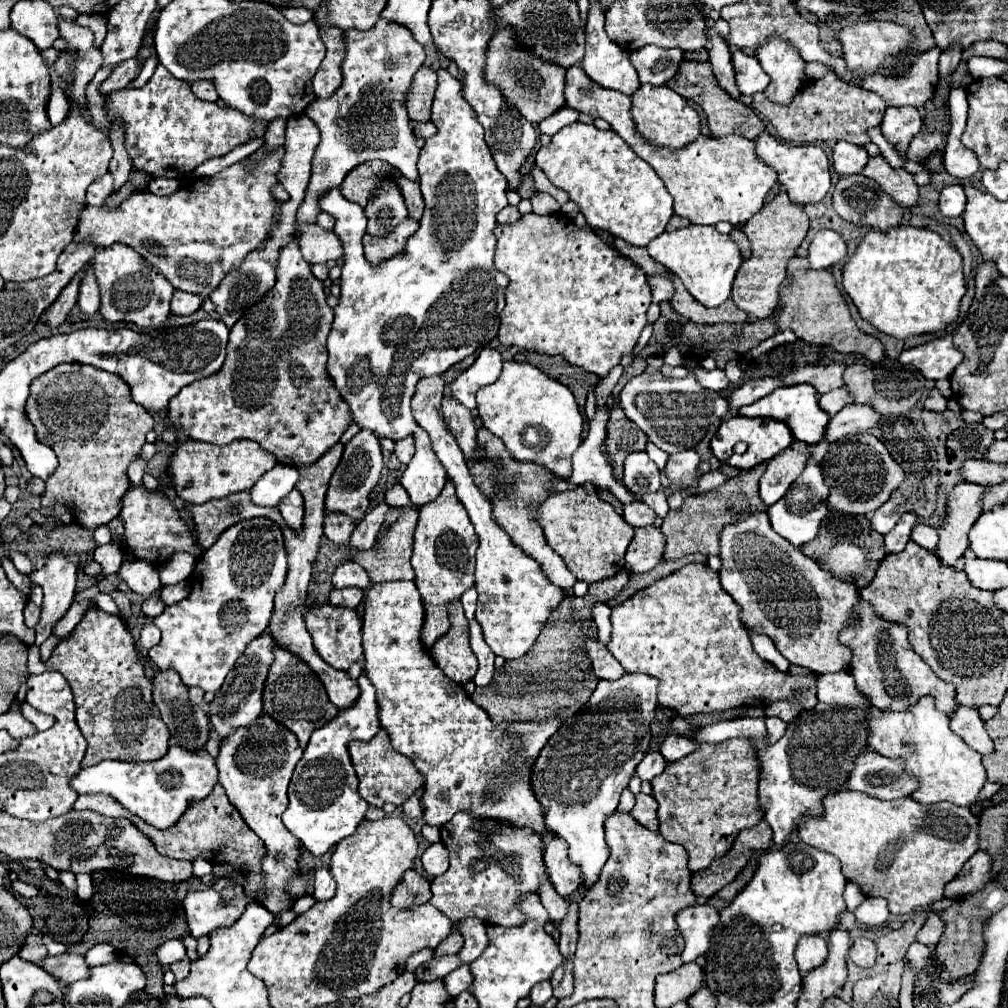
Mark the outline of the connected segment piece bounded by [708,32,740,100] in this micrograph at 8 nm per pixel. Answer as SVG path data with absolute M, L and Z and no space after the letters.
M712 32L714 40L708 44L708 54L710 54L710 64L714 68L714 76L720 84L722 90L726 90L734 100L740 98L740 92L734 84L734 68L732 68L732 58L730 58L730 46L726 40L716 36Z

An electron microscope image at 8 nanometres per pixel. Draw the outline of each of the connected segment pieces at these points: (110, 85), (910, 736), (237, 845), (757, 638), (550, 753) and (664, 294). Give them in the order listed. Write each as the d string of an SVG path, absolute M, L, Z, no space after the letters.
M130 58L130 60L126 60L126 62L118 64L118 66L112 70L112 74L100 84L98 90L100 90L102 94L110 94L110 92L122 90L122 88L126 88L126 86L138 76L138 72L140 72L138 60Z
M922 696L914 706L894 712L878 710L876 706L866 708L868 720L868 748L886 756L900 760L904 770L918 780L918 788L910 794L912 800L920 804L952 802L958 806L974 804L982 784L986 782L986 772L980 762L980 754L964 744L948 726L948 716L936 708L932 696Z
M216 784L214 790L204 800L192 802L190 808L178 820L178 824L170 830L158 830L158 828L150 828L150 824L142 824L142 820L124 812L124 808L116 800L110 800L108 796L78 796L78 800L74 802L74 810L94 810L94 812L114 816L114 818L116 816L130 818L154 842L154 846L160 854L166 854L170 858L182 858L182 860L204 858L210 864L230 864L244 872L244 876L246 876L244 890L250 900L258 900L258 896L264 894L264 890L262 890L264 888L262 860L266 856L266 848L264 848L262 840L250 828L246 828L246 822L242 820L242 816L238 816L238 810L230 804L230 800L228 800L226 792L220 788L220 784Z
M750 632L750 640L752 640L752 646L754 646L754 650L758 652L760 658L776 664L778 670L784 670L784 672L788 670L790 662L776 650L776 646L774 646L774 642L772 642L770 636L760 634L760 632Z
M624 674L618 680L600 680L590 700L582 710L568 718L550 744L540 752L534 764L532 788L546 812L546 828L562 836L568 842L568 856L580 866L586 886L598 880L598 874L608 858L608 844L604 840L604 818L608 812L616 810L622 790L628 786L636 764L644 758L650 746L650 722L656 716L658 680L648 674Z
M660 274L660 276L650 276L648 278L650 286L652 286L652 303L660 304L664 300L670 300L674 294L674 286L670 282L668 276Z

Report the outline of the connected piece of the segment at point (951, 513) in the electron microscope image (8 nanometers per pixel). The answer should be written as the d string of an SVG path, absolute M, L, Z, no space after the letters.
M960 482L954 486L954 490L948 492L946 516L944 522L938 526L940 540L934 550L944 566L954 568L958 558L962 558L968 550L966 532L972 528L974 520L978 518L978 512L982 512L982 492L984 486L972 482Z

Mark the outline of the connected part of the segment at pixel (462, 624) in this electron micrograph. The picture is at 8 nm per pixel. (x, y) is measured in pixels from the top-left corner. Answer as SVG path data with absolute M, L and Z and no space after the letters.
M452 600L448 604L448 620L450 630L446 636L440 636L436 644L430 648L430 654L436 666L454 682L466 684L478 672L478 660L468 642L468 620L462 610L460 600Z

